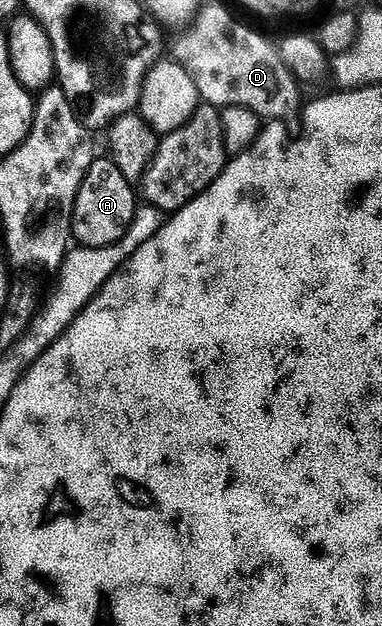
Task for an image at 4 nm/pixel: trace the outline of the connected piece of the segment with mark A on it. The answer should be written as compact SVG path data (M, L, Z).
M102 156L94 159L83 184L72 216L72 239L80 246L106 247L115 243L126 234L134 220L134 213L139 205L139 198L123 172L116 168L112 159Z

